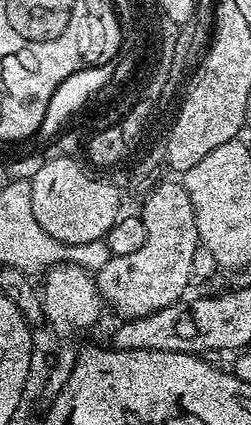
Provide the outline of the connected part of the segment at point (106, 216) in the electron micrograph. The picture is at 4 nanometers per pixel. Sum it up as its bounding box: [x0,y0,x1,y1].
[29,158,120,243]

